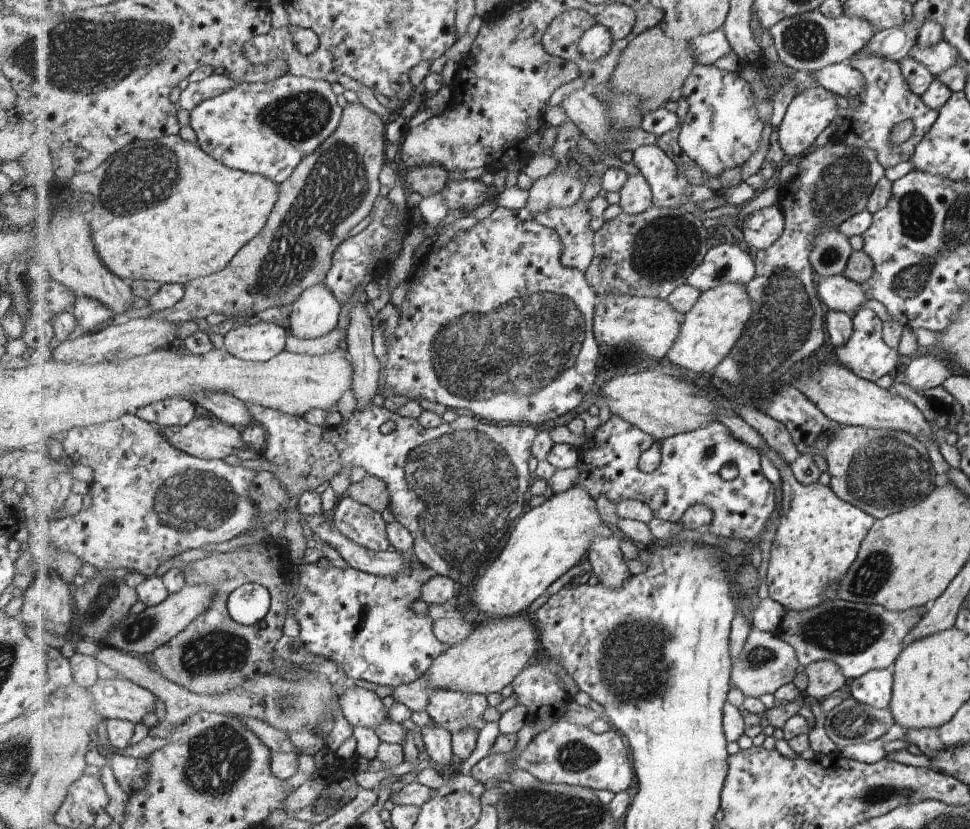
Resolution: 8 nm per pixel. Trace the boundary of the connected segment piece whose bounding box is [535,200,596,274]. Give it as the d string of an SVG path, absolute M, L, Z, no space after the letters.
M577 201L569 208L551 208L535 216L545 226L560 232L564 241L563 263L587 274L594 260L596 234L591 228L593 214L589 210L589 202Z

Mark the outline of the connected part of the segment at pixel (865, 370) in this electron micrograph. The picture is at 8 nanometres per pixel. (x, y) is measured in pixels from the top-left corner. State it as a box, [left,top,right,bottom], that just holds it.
[834,309,898,382]

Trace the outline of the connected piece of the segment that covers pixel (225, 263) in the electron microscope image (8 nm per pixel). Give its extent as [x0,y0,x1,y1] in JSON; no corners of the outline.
[70,135,281,286]

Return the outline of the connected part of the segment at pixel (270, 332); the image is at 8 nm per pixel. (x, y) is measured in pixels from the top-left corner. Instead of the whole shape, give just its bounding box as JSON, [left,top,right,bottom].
[224,320,287,362]

